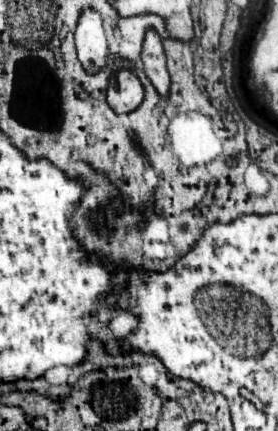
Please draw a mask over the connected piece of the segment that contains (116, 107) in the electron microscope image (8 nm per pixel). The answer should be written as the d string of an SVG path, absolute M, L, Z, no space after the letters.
M119 71L109 79L107 103L115 113L131 113L143 103L143 87L129 71Z

